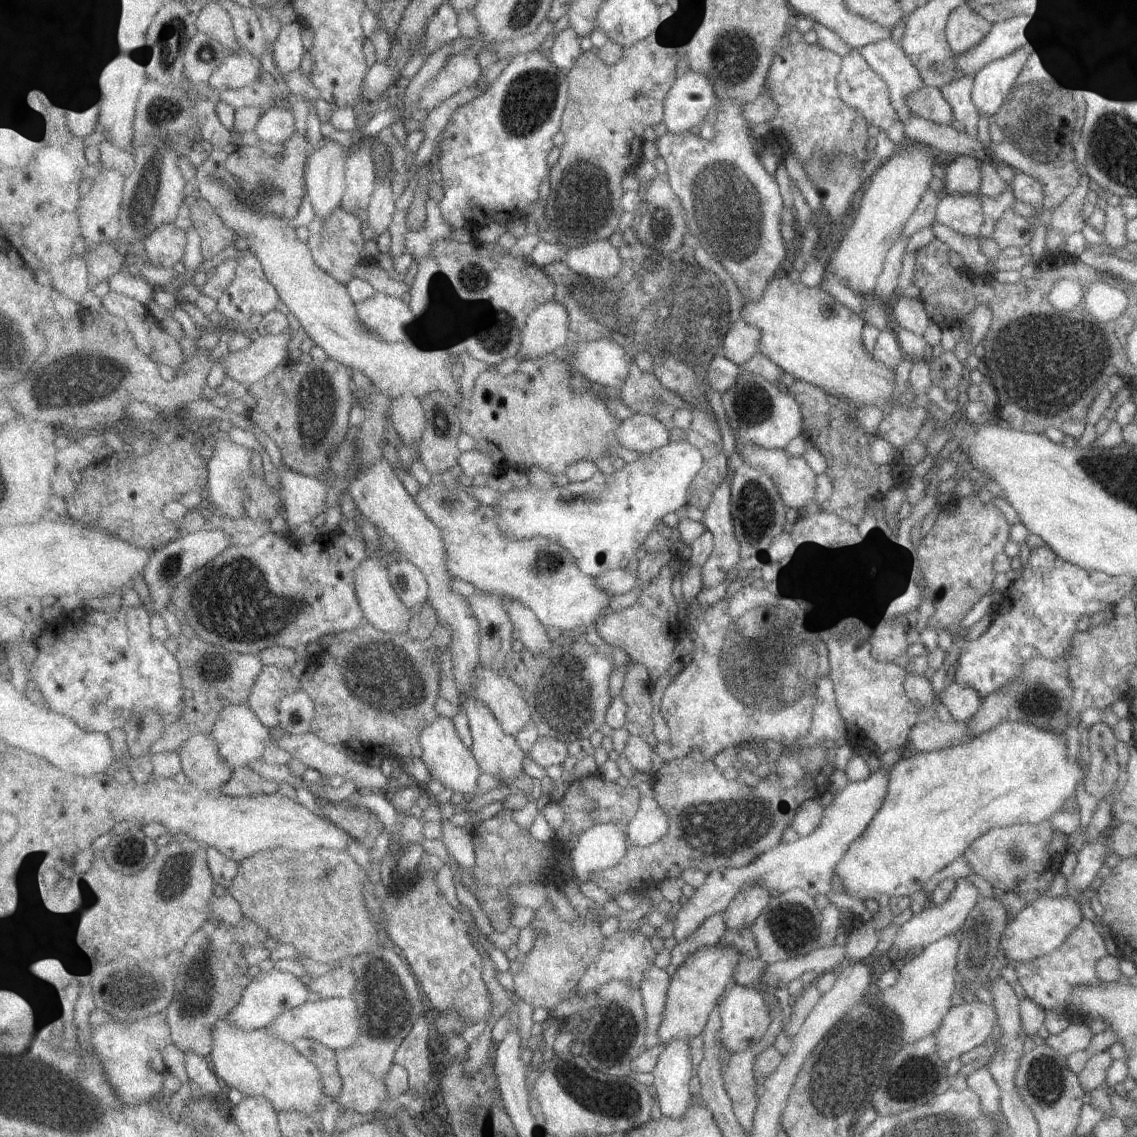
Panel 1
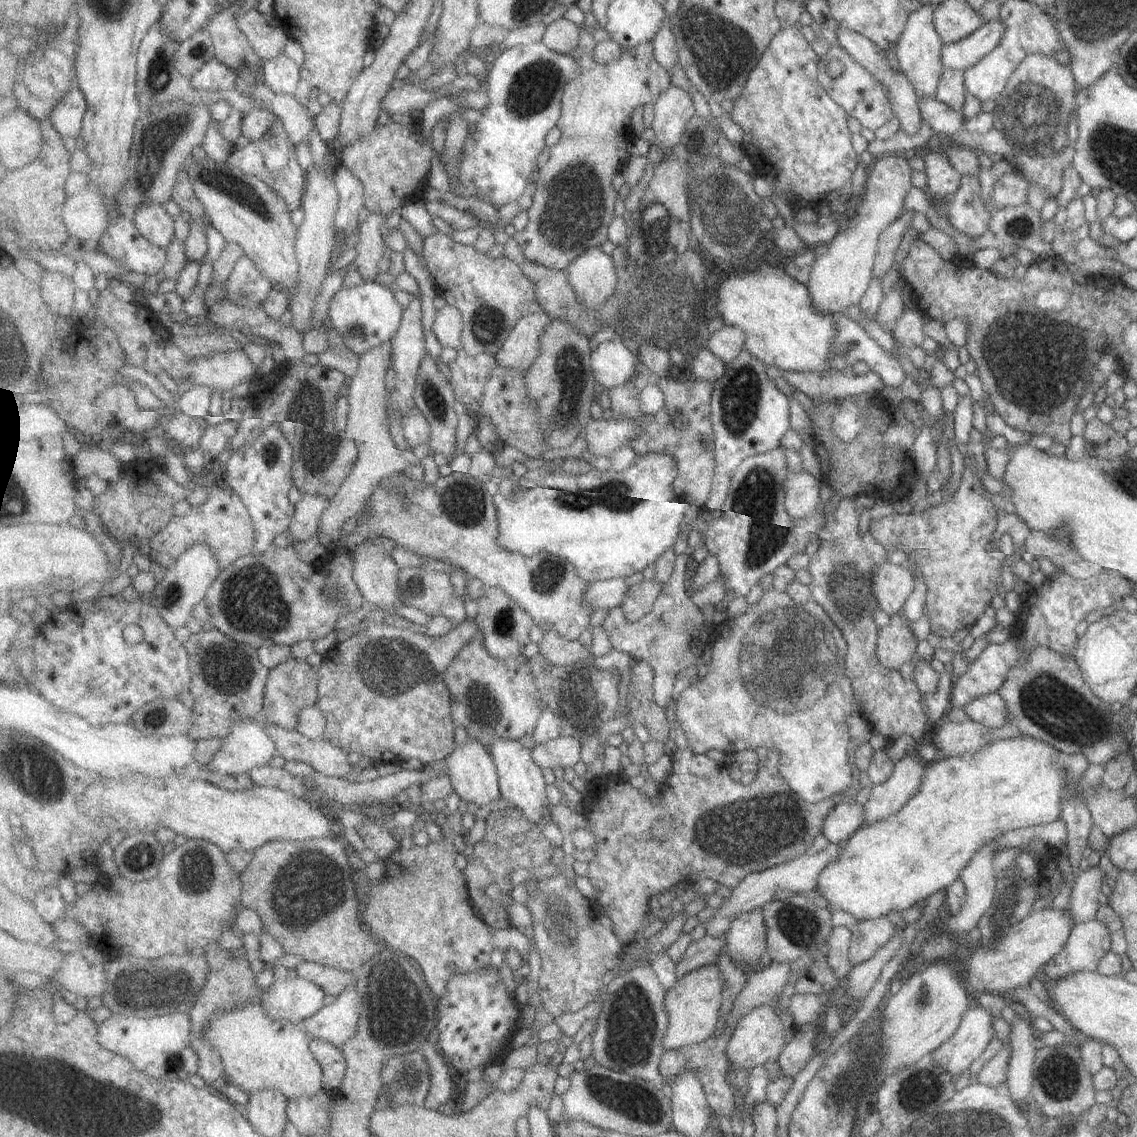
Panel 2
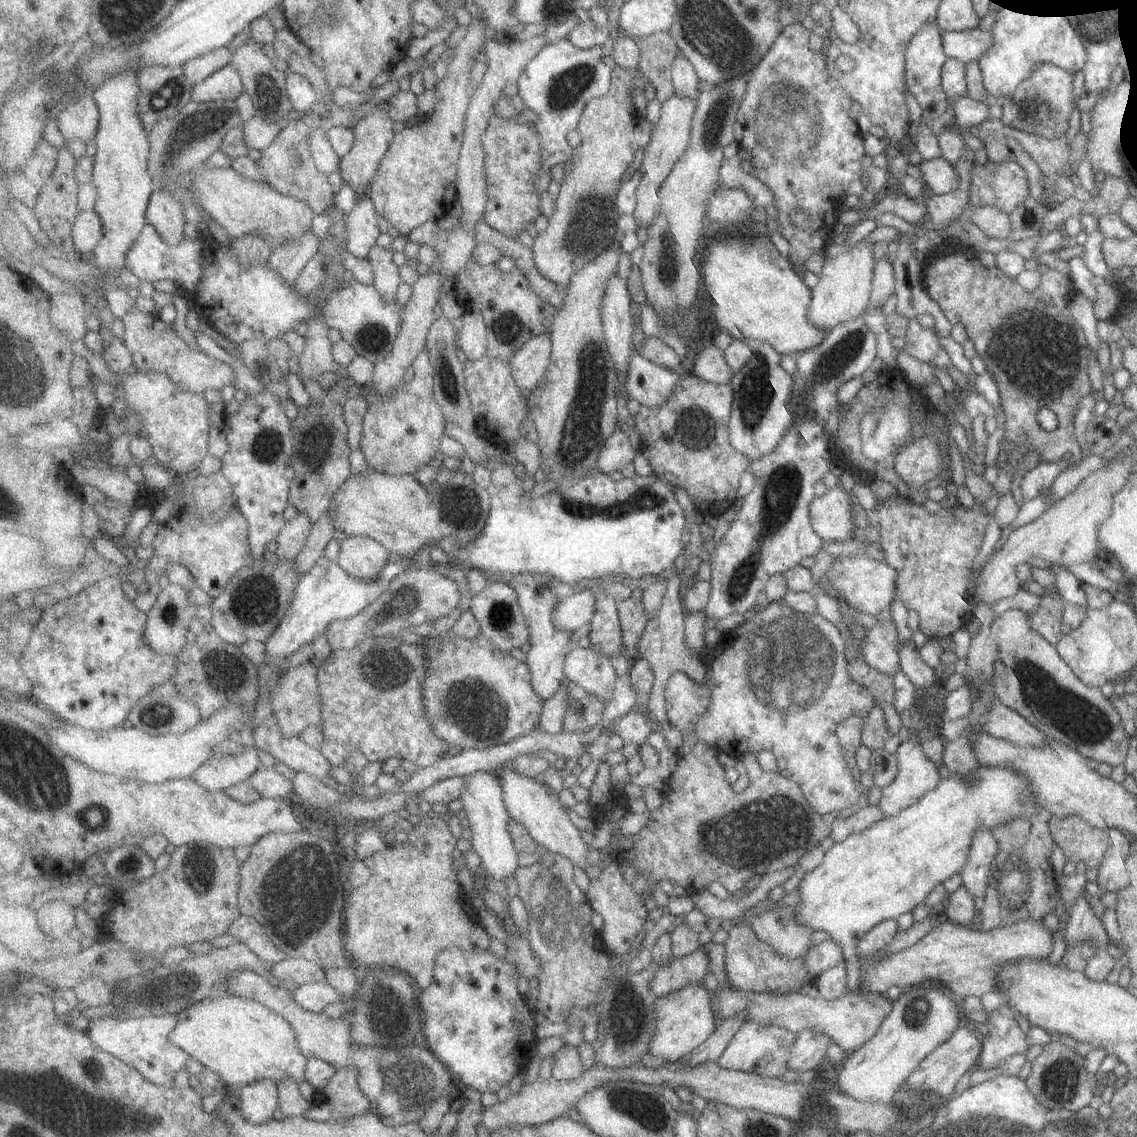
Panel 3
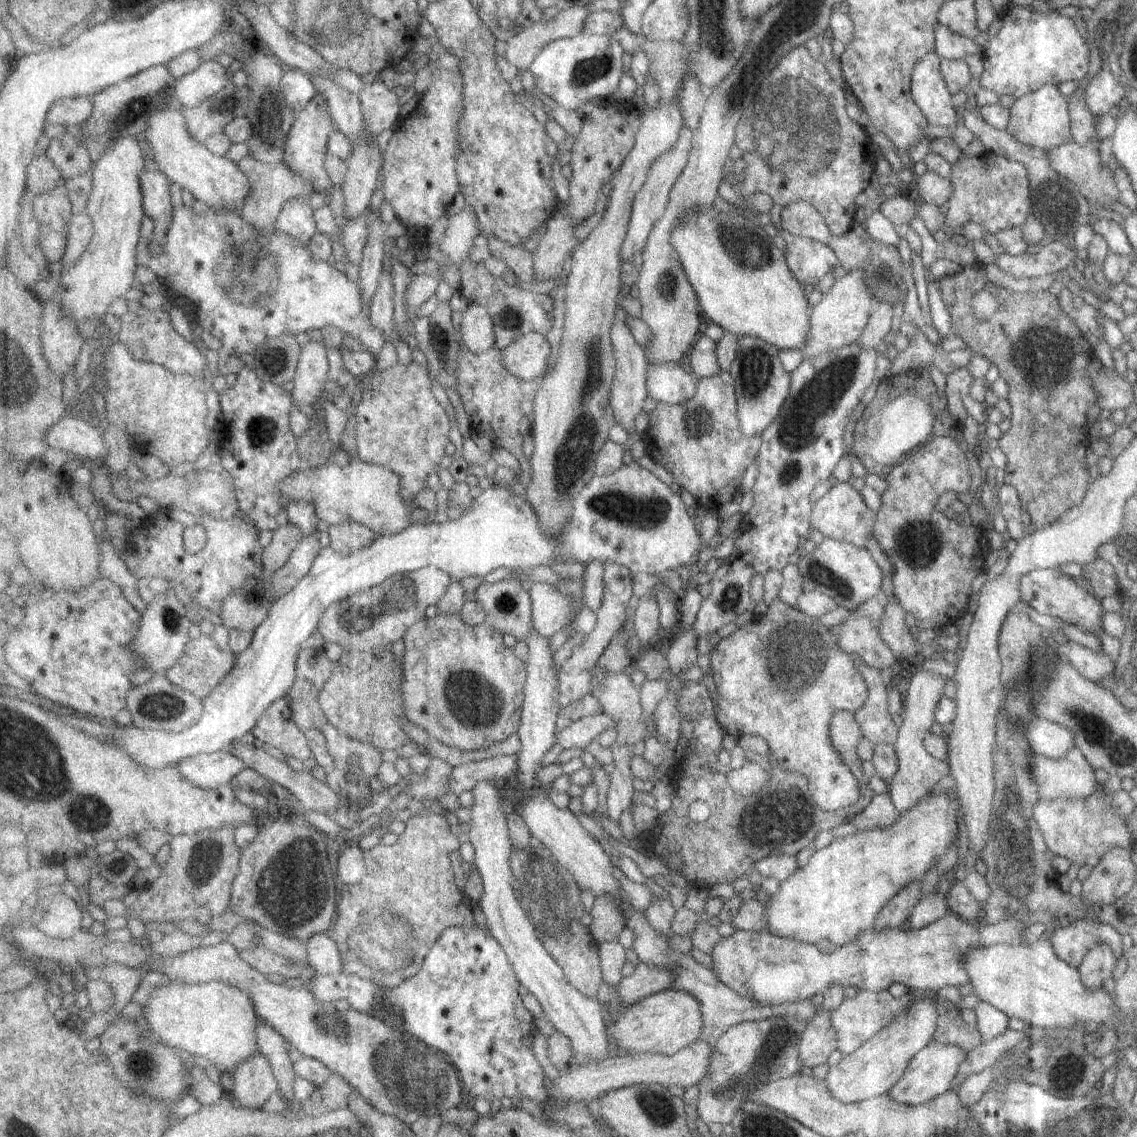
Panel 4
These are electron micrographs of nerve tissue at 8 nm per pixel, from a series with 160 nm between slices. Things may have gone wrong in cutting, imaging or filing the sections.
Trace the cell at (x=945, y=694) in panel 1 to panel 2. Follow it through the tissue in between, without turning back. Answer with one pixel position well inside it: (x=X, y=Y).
(x=990, y=711)

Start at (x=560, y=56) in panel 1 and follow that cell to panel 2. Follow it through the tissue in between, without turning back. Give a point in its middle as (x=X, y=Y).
(x=563, y=35)

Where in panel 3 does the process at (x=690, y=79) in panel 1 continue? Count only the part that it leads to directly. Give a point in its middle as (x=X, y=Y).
(x=672, y=135)

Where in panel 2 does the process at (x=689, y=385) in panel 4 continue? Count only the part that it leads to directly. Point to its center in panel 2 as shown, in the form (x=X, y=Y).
(x=614, y=364)

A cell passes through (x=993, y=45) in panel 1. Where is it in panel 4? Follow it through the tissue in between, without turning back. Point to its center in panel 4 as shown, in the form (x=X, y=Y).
(x=948, y=46)

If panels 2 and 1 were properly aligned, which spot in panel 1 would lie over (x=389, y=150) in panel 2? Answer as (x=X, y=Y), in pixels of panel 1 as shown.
(x=399, y=152)

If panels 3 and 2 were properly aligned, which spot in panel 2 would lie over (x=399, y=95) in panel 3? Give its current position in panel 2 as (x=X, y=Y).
(x=385, y=87)

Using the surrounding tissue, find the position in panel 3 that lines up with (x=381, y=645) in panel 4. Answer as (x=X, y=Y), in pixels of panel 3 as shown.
(x=385, y=651)

